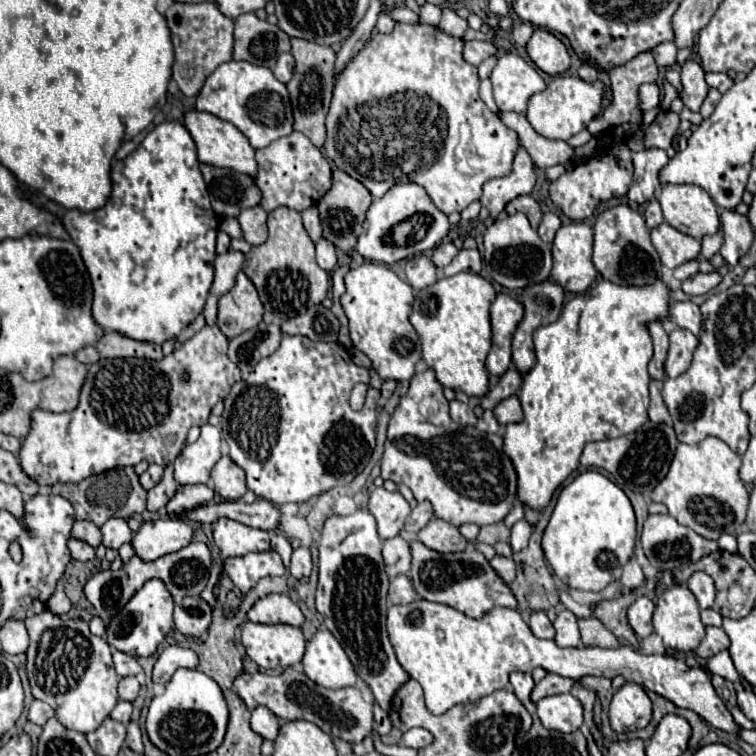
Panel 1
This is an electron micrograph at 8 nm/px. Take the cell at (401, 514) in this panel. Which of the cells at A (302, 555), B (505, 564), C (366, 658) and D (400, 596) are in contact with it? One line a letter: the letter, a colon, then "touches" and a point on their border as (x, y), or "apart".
A: apart
B: apart
C: touches (376, 524)
D: apart

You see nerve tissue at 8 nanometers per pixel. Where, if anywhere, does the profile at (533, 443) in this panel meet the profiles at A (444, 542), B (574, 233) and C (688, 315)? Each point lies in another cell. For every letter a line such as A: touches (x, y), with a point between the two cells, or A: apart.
A: apart
B: touches (585, 291)
C: touches (669, 310)

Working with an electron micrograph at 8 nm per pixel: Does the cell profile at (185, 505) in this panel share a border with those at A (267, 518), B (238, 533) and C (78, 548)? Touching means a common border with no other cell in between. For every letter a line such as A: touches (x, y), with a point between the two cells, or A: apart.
A: touches (199, 506)
B: apart
C: apart

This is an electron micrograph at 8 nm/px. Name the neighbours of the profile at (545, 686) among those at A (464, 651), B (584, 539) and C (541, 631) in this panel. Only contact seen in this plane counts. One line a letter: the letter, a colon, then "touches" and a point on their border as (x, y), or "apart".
A: touches (562, 676)
B: apart
C: apart

